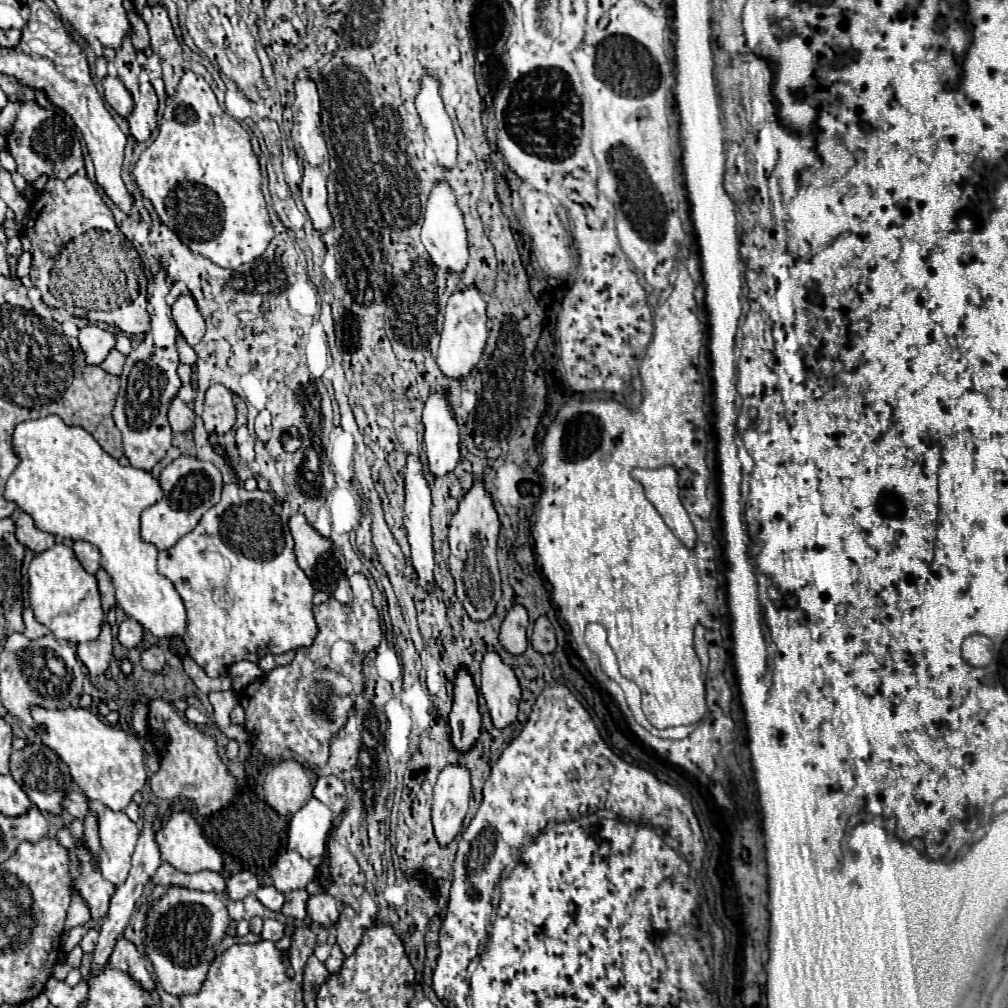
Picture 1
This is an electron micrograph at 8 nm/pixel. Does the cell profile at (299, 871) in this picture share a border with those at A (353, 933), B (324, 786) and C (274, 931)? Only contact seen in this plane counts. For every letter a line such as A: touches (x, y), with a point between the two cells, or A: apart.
A: apart
B: apart
C: apart

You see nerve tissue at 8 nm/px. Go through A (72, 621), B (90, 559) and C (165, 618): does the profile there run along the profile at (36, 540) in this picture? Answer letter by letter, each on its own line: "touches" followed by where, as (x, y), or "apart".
A: touches (46, 548)
B: apart
C: touches (36, 526)

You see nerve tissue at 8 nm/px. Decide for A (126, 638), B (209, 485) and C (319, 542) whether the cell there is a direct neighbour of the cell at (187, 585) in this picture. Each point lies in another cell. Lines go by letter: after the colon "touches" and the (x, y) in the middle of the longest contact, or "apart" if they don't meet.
A: apart
B: touches (197, 521)
C: touches (296, 556)

